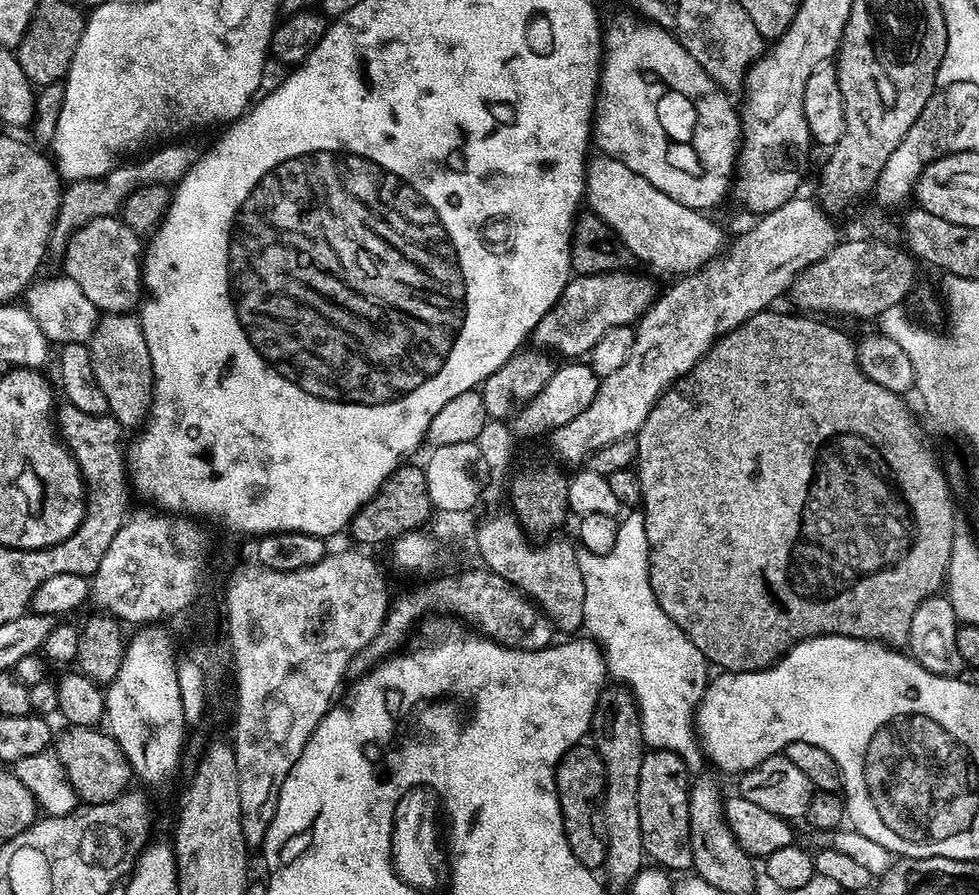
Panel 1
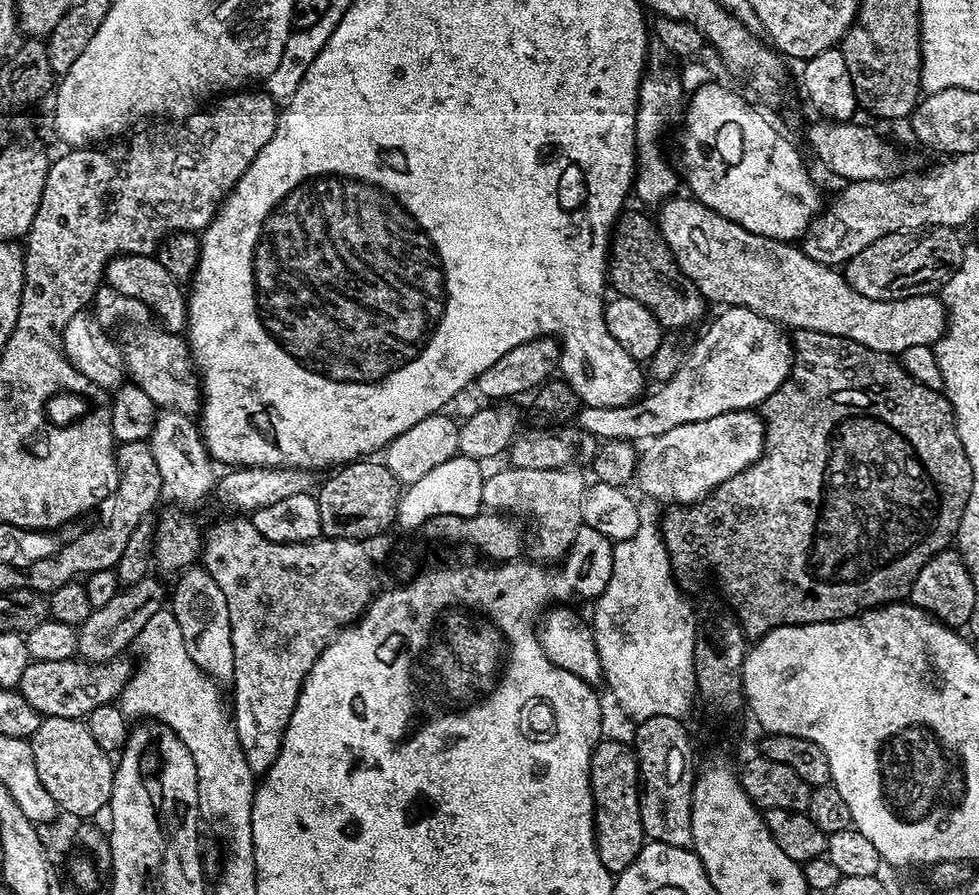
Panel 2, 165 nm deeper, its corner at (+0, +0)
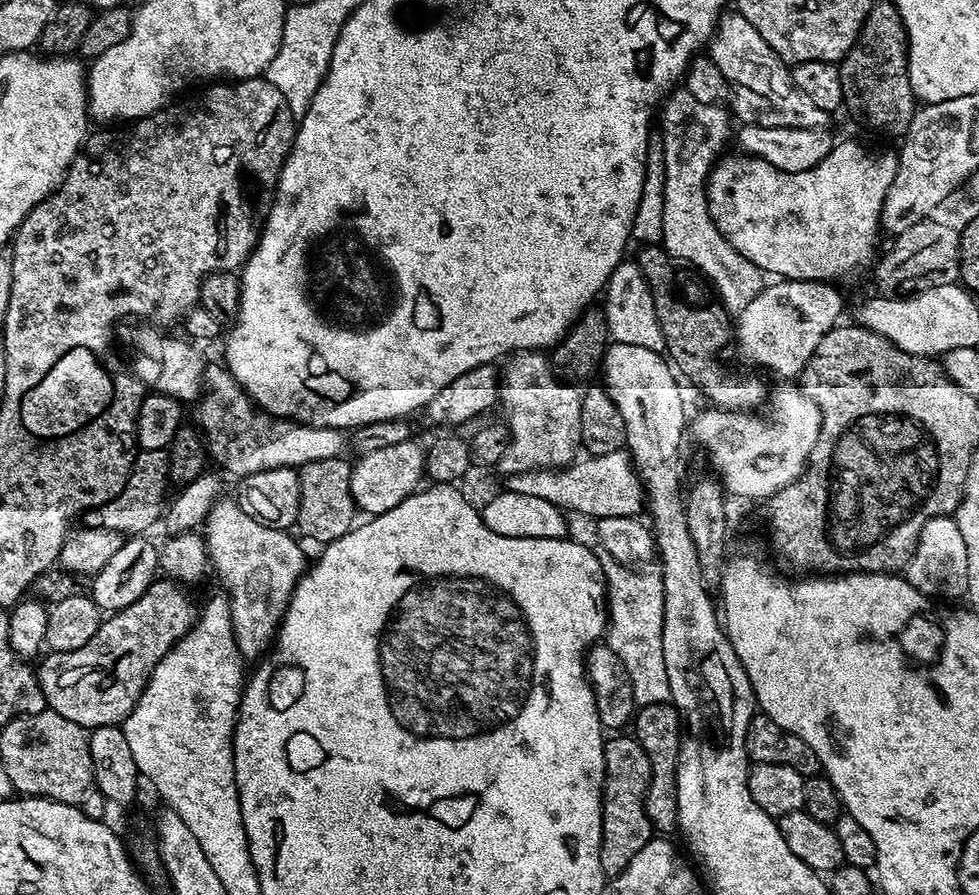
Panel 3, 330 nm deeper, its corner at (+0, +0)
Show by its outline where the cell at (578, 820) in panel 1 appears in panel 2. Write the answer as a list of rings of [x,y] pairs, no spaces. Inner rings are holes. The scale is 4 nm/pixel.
[[[601,739],[590,762],[590,786],[592,806],[596,813],[596,849],[602,866],[613,874],[619,874],[638,858],[644,848],[646,835],[639,810],[640,776],[635,751],[620,740]]]

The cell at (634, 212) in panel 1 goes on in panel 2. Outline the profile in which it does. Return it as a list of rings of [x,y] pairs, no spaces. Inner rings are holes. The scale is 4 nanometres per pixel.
[[[695,198],[678,199],[667,199],[659,206],[660,233],[670,246],[682,274],[686,274],[686,278],[698,286],[705,301],[712,303],[713,300],[719,306],[754,310],[754,314],[762,314],[762,318],[770,318],[788,330],[814,330],[862,342],[862,346],[870,346],[870,350],[893,354],[901,354],[910,346],[935,345],[948,326],[948,314],[939,295],[911,296],[901,300],[866,298],[866,294],[858,294],[858,290],[847,284],[835,267],[814,262],[814,258],[807,256],[803,247],[786,240],[750,234],[742,230],[742,226],[730,222],[730,218],[722,218],[722,214],[710,210]]]

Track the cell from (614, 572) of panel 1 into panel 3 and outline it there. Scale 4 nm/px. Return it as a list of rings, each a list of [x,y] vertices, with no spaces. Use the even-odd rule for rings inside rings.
[[[601,551],[600,569],[604,572],[604,586],[606,589],[606,643],[610,646],[610,650],[614,650],[614,654],[618,654],[618,658],[622,658],[622,666],[626,666],[626,674],[630,674],[630,682],[634,686],[634,698],[637,705],[646,704],[667,704],[672,699],[670,694],[670,682],[666,678],[666,658],[662,654],[662,622],[664,621],[664,577],[659,571],[644,572],[648,570],[637,570],[635,567],[620,564],[614,558],[610,558],[610,554]]]

